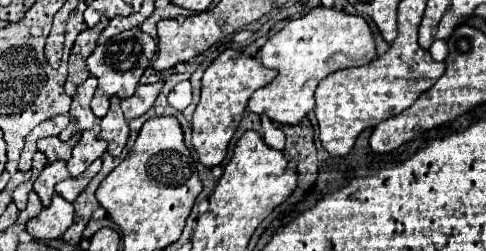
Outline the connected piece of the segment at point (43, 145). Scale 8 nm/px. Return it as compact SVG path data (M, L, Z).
M76 133L70 141L60 141L58 137L38 139L38 151L42 151L42 153L48 157L50 163L52 163L52 161L58 161L58 159L68 161L70 155L72 155L72 147L74 147L74 143L78 141L78 137L80 137L80 133Z

